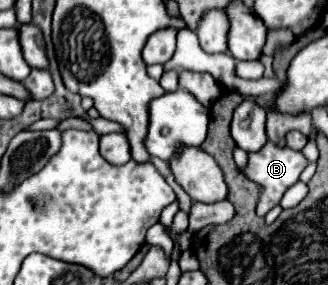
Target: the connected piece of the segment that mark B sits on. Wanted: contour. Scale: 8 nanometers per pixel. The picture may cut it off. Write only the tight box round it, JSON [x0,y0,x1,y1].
[240,140,308,216]

